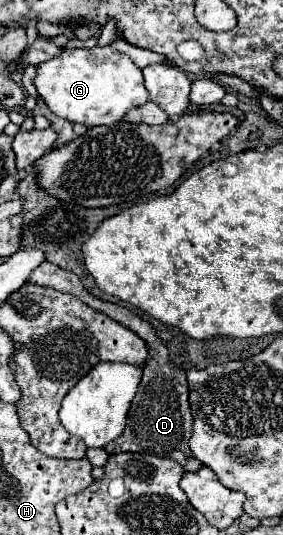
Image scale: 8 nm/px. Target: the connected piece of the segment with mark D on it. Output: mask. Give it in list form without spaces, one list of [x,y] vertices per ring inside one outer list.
[[[43,262],[31,276],[29,282],[45,286],[45,288],[53,288],[59,292],[67,292],[73,294],[77,298],[81,298],[81,302],[85,302],[87,306],[107,314],[109,318],[117,320],[119,324],[125,324],[139,336],[143,336],[147,350],[149,350],[149,358],[143,366],[143,380],[139,384],[137,396],[131,402],[129,414],[127,414],[127,426],[121,434],[121,438],[109,442],[109,446],[105,448],[109,454],[117,454],[117,452],[145,452],[145,454],[153,454],[153,456],[163,456],[163,458],[171,458],[175,462],[179,462],[187,472],[197,472],[201,468],[201,462],[191,454],[189,448],[189,438],[191,438],[191,428],[193,428],[193,416],[191,416],[191,408],[189,408],[189,386],[187,386],[187,374],[183,368],[177,368],[175,364],[171,364],[167,348],[163,344],[163,340],[153,332],[151,324],[143,318],[139,318],[137,314],[129,312],[123,306],[111,304],[111,302],[103,302],[99,298],[95,298],[93,294],[89,294],[81,280],[73,274],[67,272],[51,262]]]

